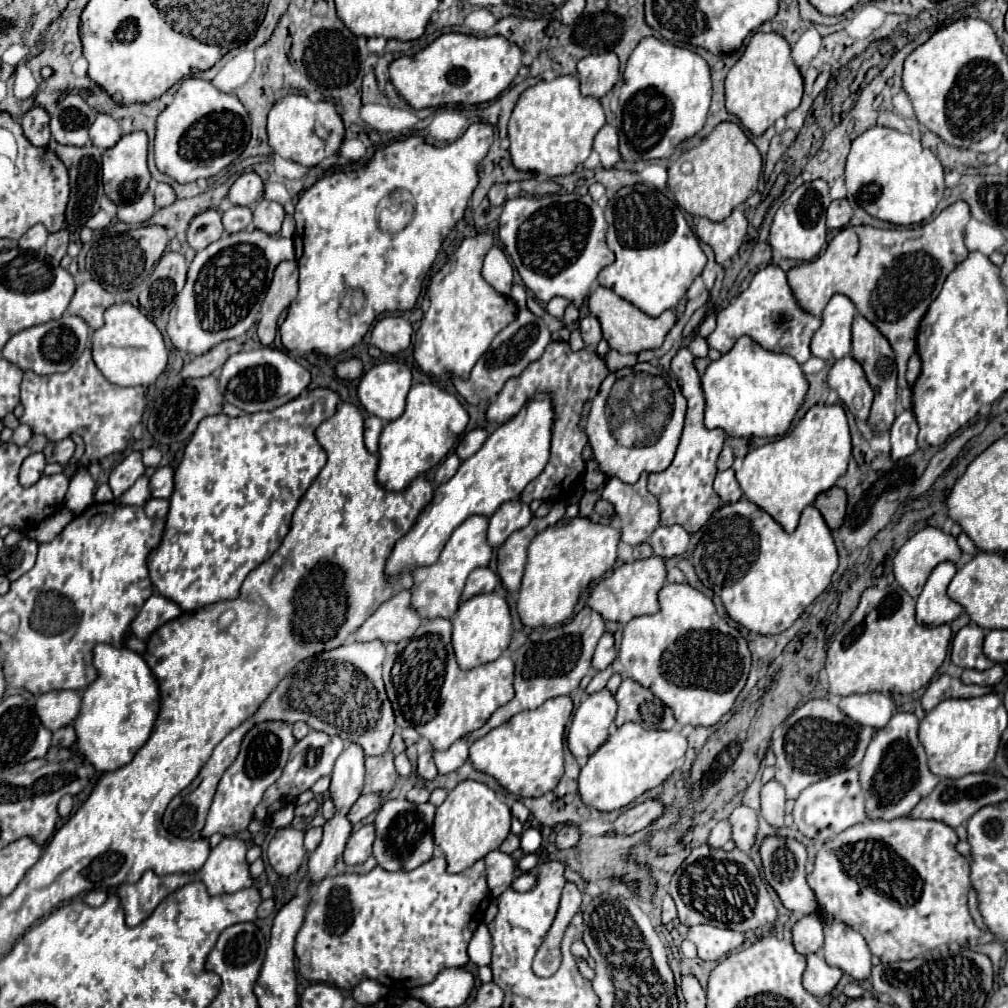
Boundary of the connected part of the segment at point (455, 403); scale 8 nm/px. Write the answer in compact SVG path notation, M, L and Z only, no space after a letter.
M413 385L407 395L407 407L403 415L395 421L389 421L379 437L377 483L387 491L405 491L419 473L431 469L431 461L435 467L447 457L459 439L457 435L465 431L467 421L469 415L455 395L439 389L437 385Z

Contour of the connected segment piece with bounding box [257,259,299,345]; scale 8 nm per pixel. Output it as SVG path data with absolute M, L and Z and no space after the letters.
M281 261L275 269L273 281L269 285L269 291L265 295L263 307L261 307L261 321L259 321L259 341L263 345L271 345L277 333L277 317L283 309L289 307L289 303L297 295L297 261Z

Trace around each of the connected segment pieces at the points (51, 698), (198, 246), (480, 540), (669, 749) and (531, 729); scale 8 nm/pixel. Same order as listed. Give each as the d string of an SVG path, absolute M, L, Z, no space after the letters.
M49 691L37 697L35 711L41 723L49 731L57 731L61 725L69 725L81 707L81 697L77 691Z
M217 209L211 211L203 211L199 213L187 229L187 243L195 249L201 251L205 249L209 243L217 241L223 233L223 223L221 223L221 213Z
M471 515L467 517L451 535L441 557L435 565L417 567L413 571L413 587L411 587L411 607L423 619L435 617L453 617L461 605L461 593L469 573L477 567L487 567L493 555L491 545L487 543L487 517L485 515Z
M625 723L611 731L607 741L587 759L587 765L581 767L577 791L585 805L595 807L597 811L615 811L627 807L645 791L661 785L677 767L677 761L687 751L687 739L671 731L653 731L643 729L637 723Z
M553 697L533 711L521 711L501 727L491 729L485 737L473 741L469 745L469 761L477 771L495 777L513 795L541 797L555 789L563 775L563 737L571 711L571 697Z

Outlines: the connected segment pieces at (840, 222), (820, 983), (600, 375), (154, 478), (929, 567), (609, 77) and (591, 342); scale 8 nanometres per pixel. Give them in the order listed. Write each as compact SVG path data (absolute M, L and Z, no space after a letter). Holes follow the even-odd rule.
M835 199L827 209L827 227L843 229L843 227L847 227L851 215L853 215L853 209L847 203L847 199Z
M811 953L807 955L807 971L803 975L803 987L811 991L811 995L821 999L835 989L841 975L843 971L839 967L831 967L823 957Z
M551 341L545 349L543 357L537 359L535 363L531 363L523 371L523 375L519 375L519 379L509 379L505 383L503 391L497 395L497 399L489 405L487 419L503 423L511 415L515 415L525 405L525 401L529 401L535 393L539 393L539 391L551 391L553 393L553 403L555 403L557 417L555 417L555 427L553 427L551 459L545 467L543 475L539 475L533 483L529 483L525 487L525 491L521 493L521 501L525 501L525 503L531 503L533 499L561 501L561 499L569 497L571 483L585 473L585 461L583 461L581 453L587 445L587 435L585 435L585 431L579 429L581 411L583 411L585 401L591 401L597 395L599 385L603 383L603 379L609 373L611 371L607 369L605 361L597 353L587 351L587 349L571 351L571 347L567 343ZM559 345L565 345L565 347L559 347Z
M159 467L149 479L151 497L169 499L171 497L171 487L173 487L173 469L171 467Z
M925 527L921 529L919 533L915 533L895 555L893 559L893 573L895 573L895 579L899 581L899 585L911 595L911 597L917 597L929 577L929 573L943 561L951 561L951 563L957 563L961 559L961 549L955 541L955 537L951 533L945 533L941 529L935 529L935 527Z
M613 51L587 55L577 63L579 79L581 79L581 93L591 97L603 97L613 89L619 79L619 59Z
M585 317L581 323L579 323L579 331L583 335L583 341L585 345L589 347L597 347L597 343L601 341L601 327L599 327L599 321L595 317Z

